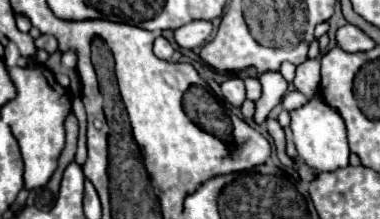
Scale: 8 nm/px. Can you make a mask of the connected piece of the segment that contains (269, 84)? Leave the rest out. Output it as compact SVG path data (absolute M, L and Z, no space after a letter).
M279 72L261 74L259 82L263 84L263 94L255 102L255 116L253 116L255 124L263 124L265 122L269 110L281 102L281 98L283 98L283 94L287 90L287 82Z

